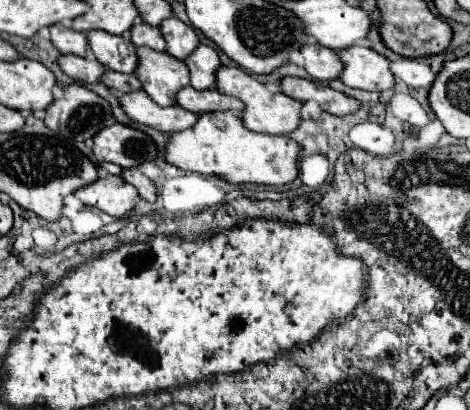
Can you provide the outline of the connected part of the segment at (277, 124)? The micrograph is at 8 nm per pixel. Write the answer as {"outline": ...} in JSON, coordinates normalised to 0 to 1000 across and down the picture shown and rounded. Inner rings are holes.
{"outline":[[[472,161],[464,176],[460,176],[460,215],[472,224],[472,229],[485,229],[485,234],[502,234],[511,239],[519,254],[523,254],[523,268],[519,268],[519,302],[523,312],[532,312],[536,322],[557,322],[557,327],[579,327],[579,332],[609,332],[617,322],[626,322],[643,288],[638,288],[638,273],[643,273],[643,259],[647,249],[638,244],[626,244],[600,224],[579,224],[574,215],[566,215],[566,205],[549,200],[536,180],[519,176],[515,166],[481,166]]]}

